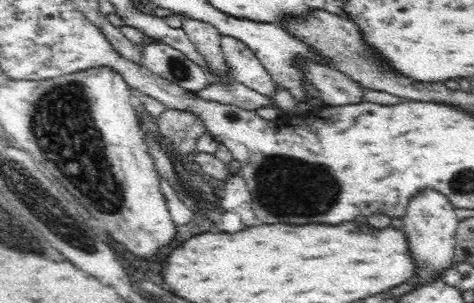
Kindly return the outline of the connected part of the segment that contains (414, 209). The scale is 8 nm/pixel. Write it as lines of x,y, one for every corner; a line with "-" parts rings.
424,189
408,200
404,212
404,226
402,231
408,239
408,249
412,259
420,266
420,276
416,278
418,284
430,284
440,278
441,273
451,266
454,258
454,234
458,228
458,216
454,212
454,205
446,196
434,189

